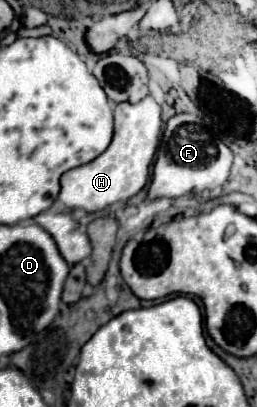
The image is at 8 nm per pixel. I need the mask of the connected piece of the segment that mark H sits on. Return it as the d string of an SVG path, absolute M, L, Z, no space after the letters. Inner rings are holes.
M147 95L139 103L117 103L115 105L115 135L111 145L87 165L69 169L61 177L59 199L69 209L97 211L117 201L125 201L137 195L149 181L149 171L155 159L155 151L161 139L161 107Z

